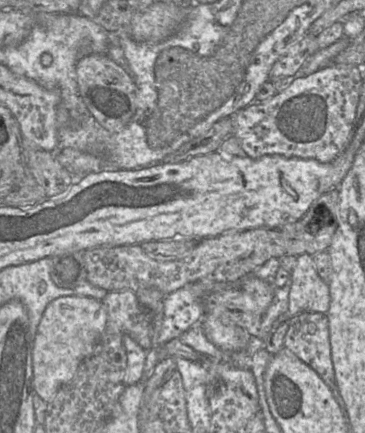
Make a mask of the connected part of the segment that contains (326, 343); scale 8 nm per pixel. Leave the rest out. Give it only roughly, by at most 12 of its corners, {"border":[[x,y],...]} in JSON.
{"border":[[326,313],[289,319],[284,348],[337,392]]}

